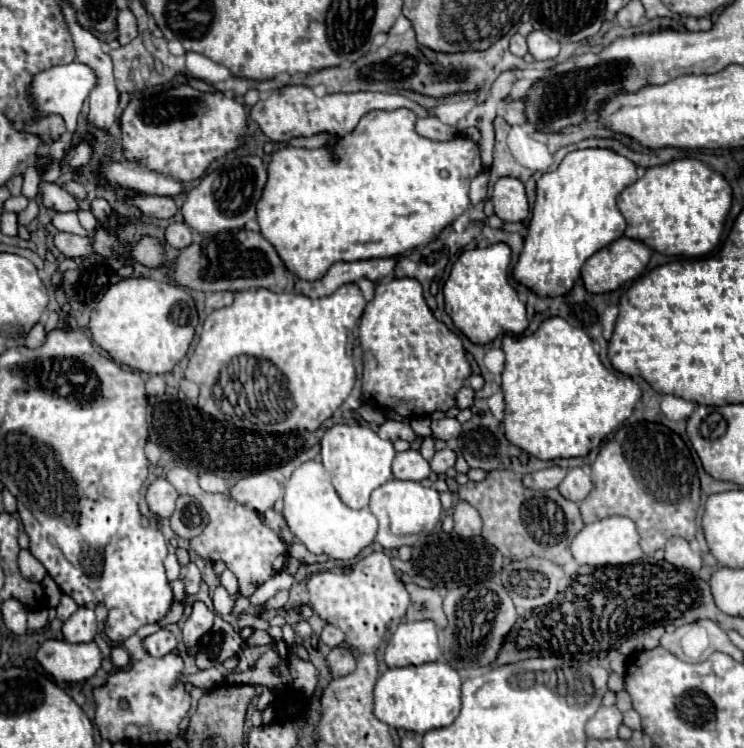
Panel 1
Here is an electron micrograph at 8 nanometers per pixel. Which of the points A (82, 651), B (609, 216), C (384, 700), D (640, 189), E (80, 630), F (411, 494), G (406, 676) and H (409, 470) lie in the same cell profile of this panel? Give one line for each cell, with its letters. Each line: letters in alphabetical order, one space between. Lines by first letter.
A
B
C G
D
E
F
H

